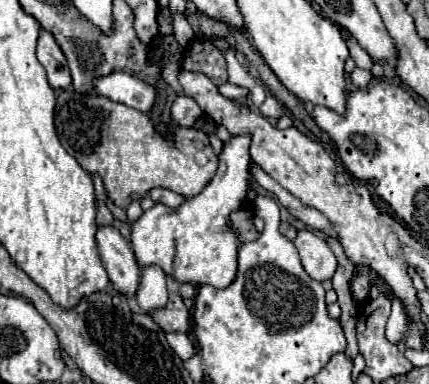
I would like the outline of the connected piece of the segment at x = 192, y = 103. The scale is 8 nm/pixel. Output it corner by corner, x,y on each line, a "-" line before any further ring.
186,94
176,96
176,100
174,100
174,104
172,104
172,118
174,118
180,126
192,128
194,122
200,118
200,114
202,114
202,110
200,110
200,106
196,104
196,100
192,100
192,98
186,96

